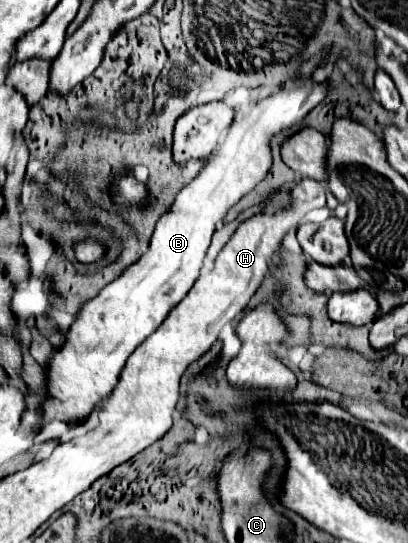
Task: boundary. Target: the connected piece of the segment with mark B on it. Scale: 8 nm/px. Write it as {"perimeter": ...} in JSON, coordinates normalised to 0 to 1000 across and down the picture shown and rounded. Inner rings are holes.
{"perimeter":[[[794,96],[735,122],[721,162],[691,162],[681,173],[642,184],[603,217],[564,232],[539,280],[451,343],[426,379],[387,405],[363,464],[196,567],[157,630],[118,663],[118,729],[103,744],[98,788],[127,773],[157,781],[216,773],[245,740],[270,729],[294,696],[294,678],[304,678],[304,663],[333,645],[333,634],[353,630],[392,600],[392,589],[461,541],[490,505],[529,409],[652,324],[667,302],[662,250],[740,225],[745,214],[799,180],[804,155],[765,151],[760,144],[789,107]]]}

